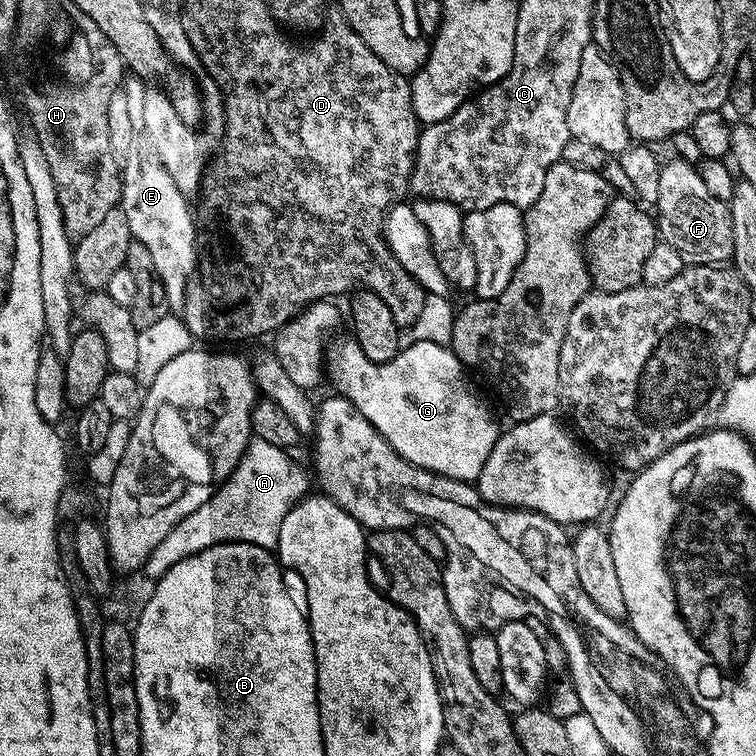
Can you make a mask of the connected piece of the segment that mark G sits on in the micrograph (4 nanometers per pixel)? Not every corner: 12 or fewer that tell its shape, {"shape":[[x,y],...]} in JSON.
{"shape":[[354,338],[333,388],[412,465],[475,481],[500,426],[451,347]]}

